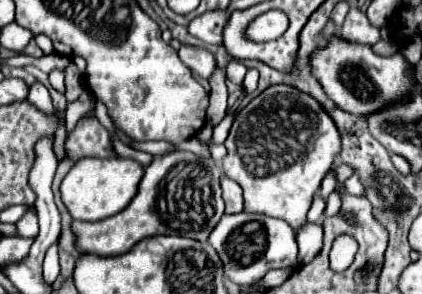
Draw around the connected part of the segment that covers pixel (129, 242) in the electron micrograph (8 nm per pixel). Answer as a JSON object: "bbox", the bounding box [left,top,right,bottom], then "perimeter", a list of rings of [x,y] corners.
{"bbox":[72,150,224,256],"perimeter":[[[172,150],[162,156],[154,156],[154,160],[148,164],[148,170],[140,182],[138,194],[128,204],[128,208],[100,222],[74,222],[72,224],[72,230],[78,236],[76,246],[80,252],[116,256],[116,254],[128,252],[136,242],[148,236],[156,236],[156,234],[178,234],[178,236],[186,236],[194,240],[206,240],[224,214],[224,200],[222,200],[222,188],[220,188],[222,176],[224,176],[224,170],[216,160],[202,158],[186,150]]]}

